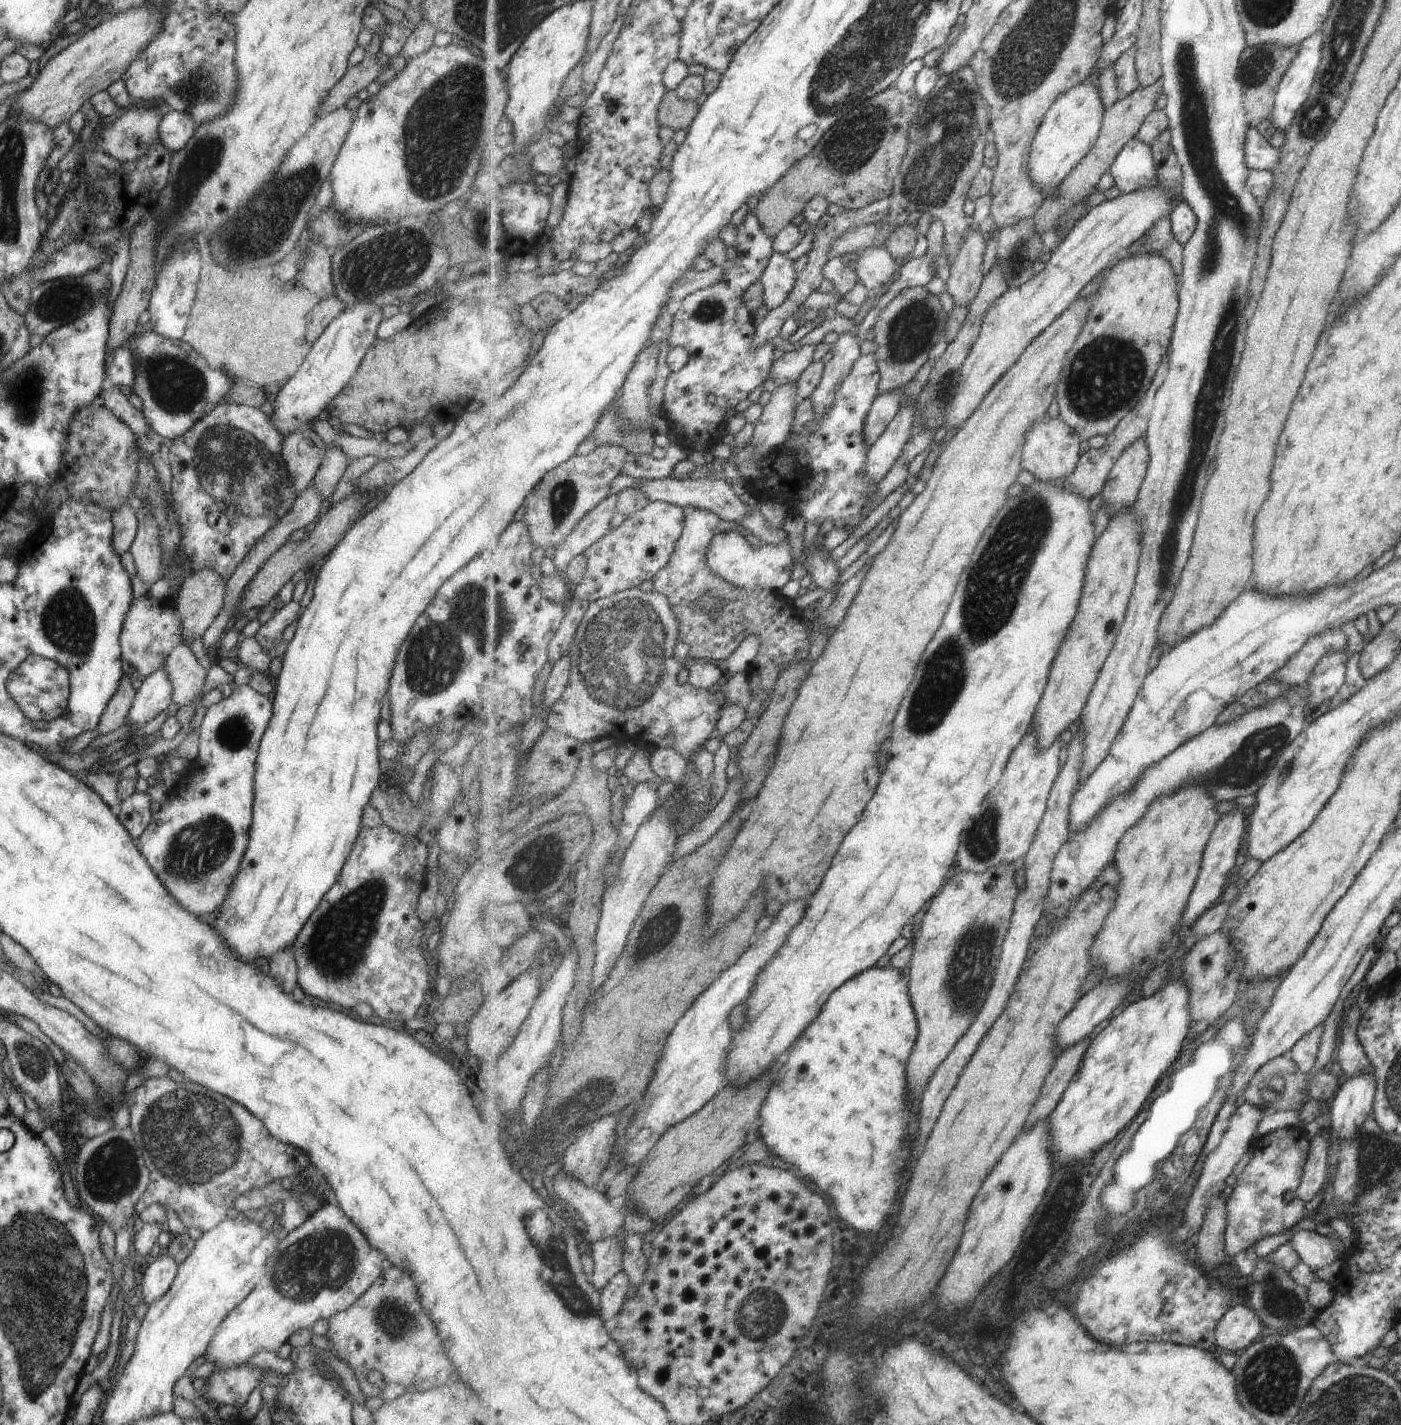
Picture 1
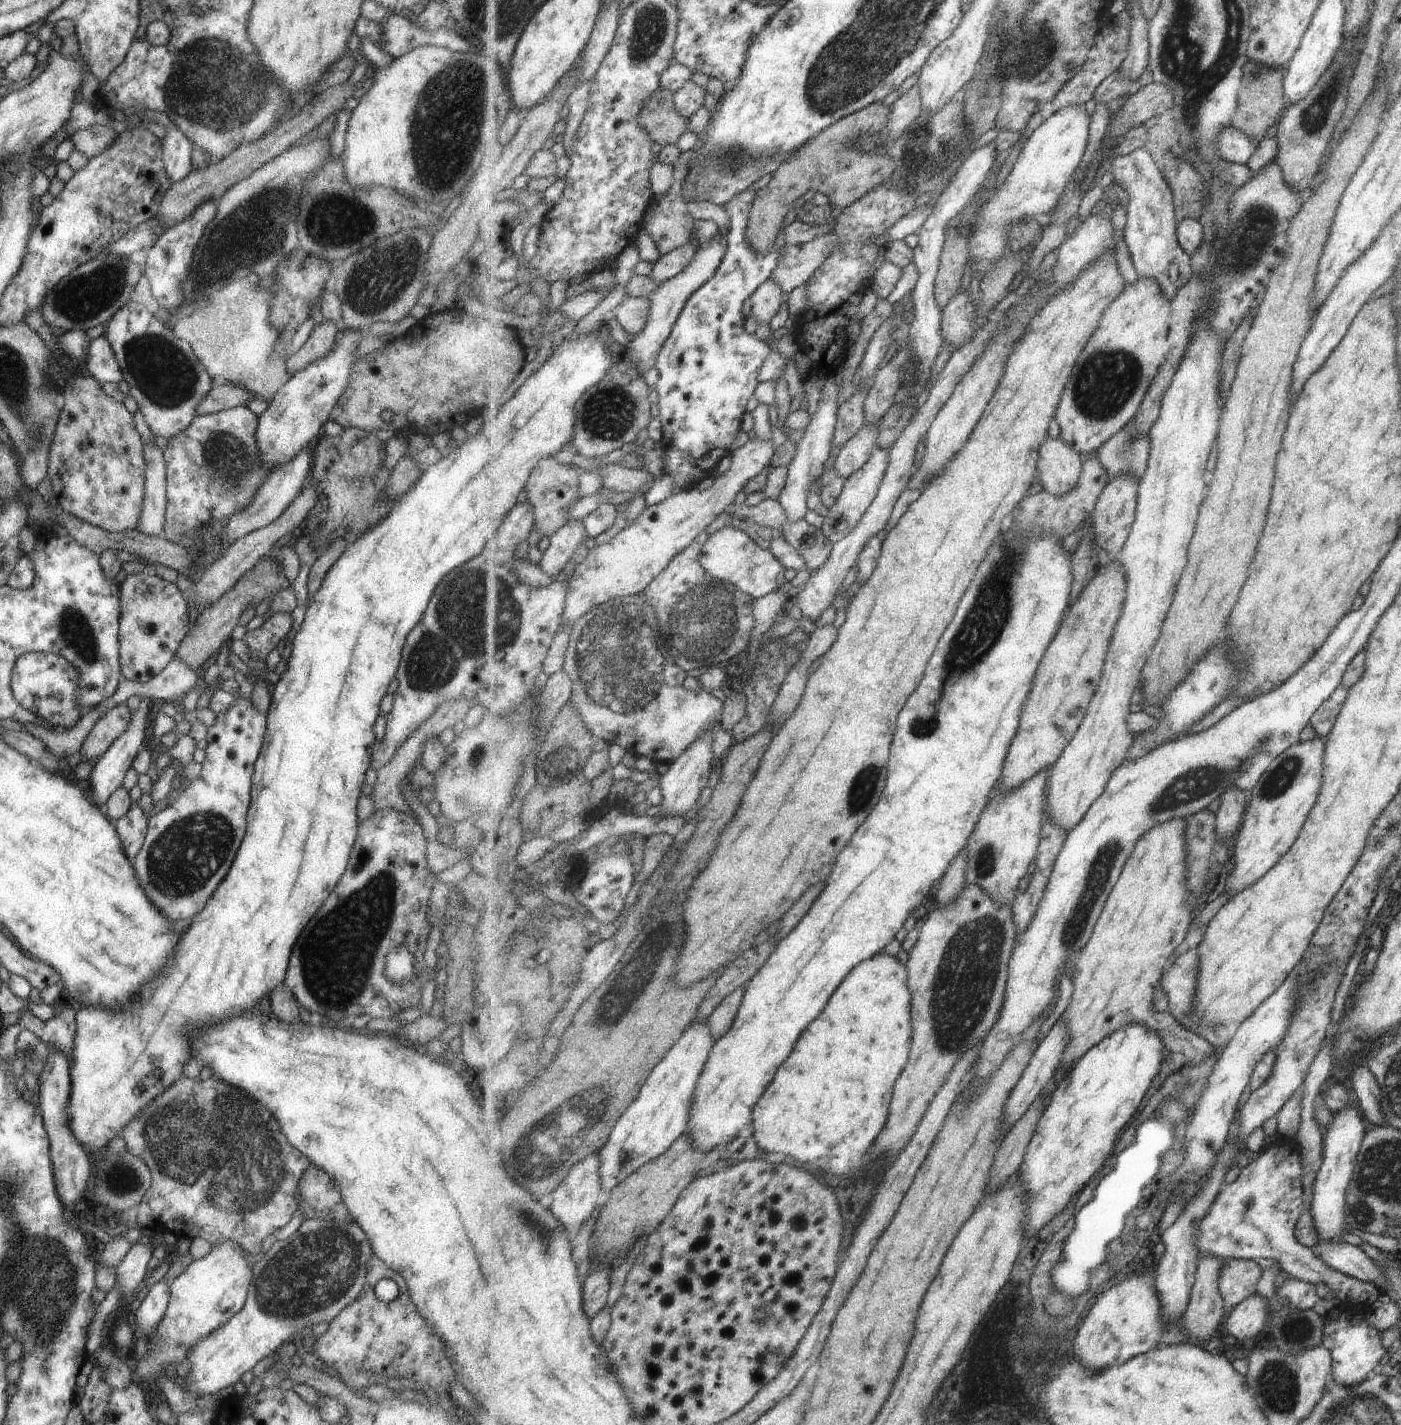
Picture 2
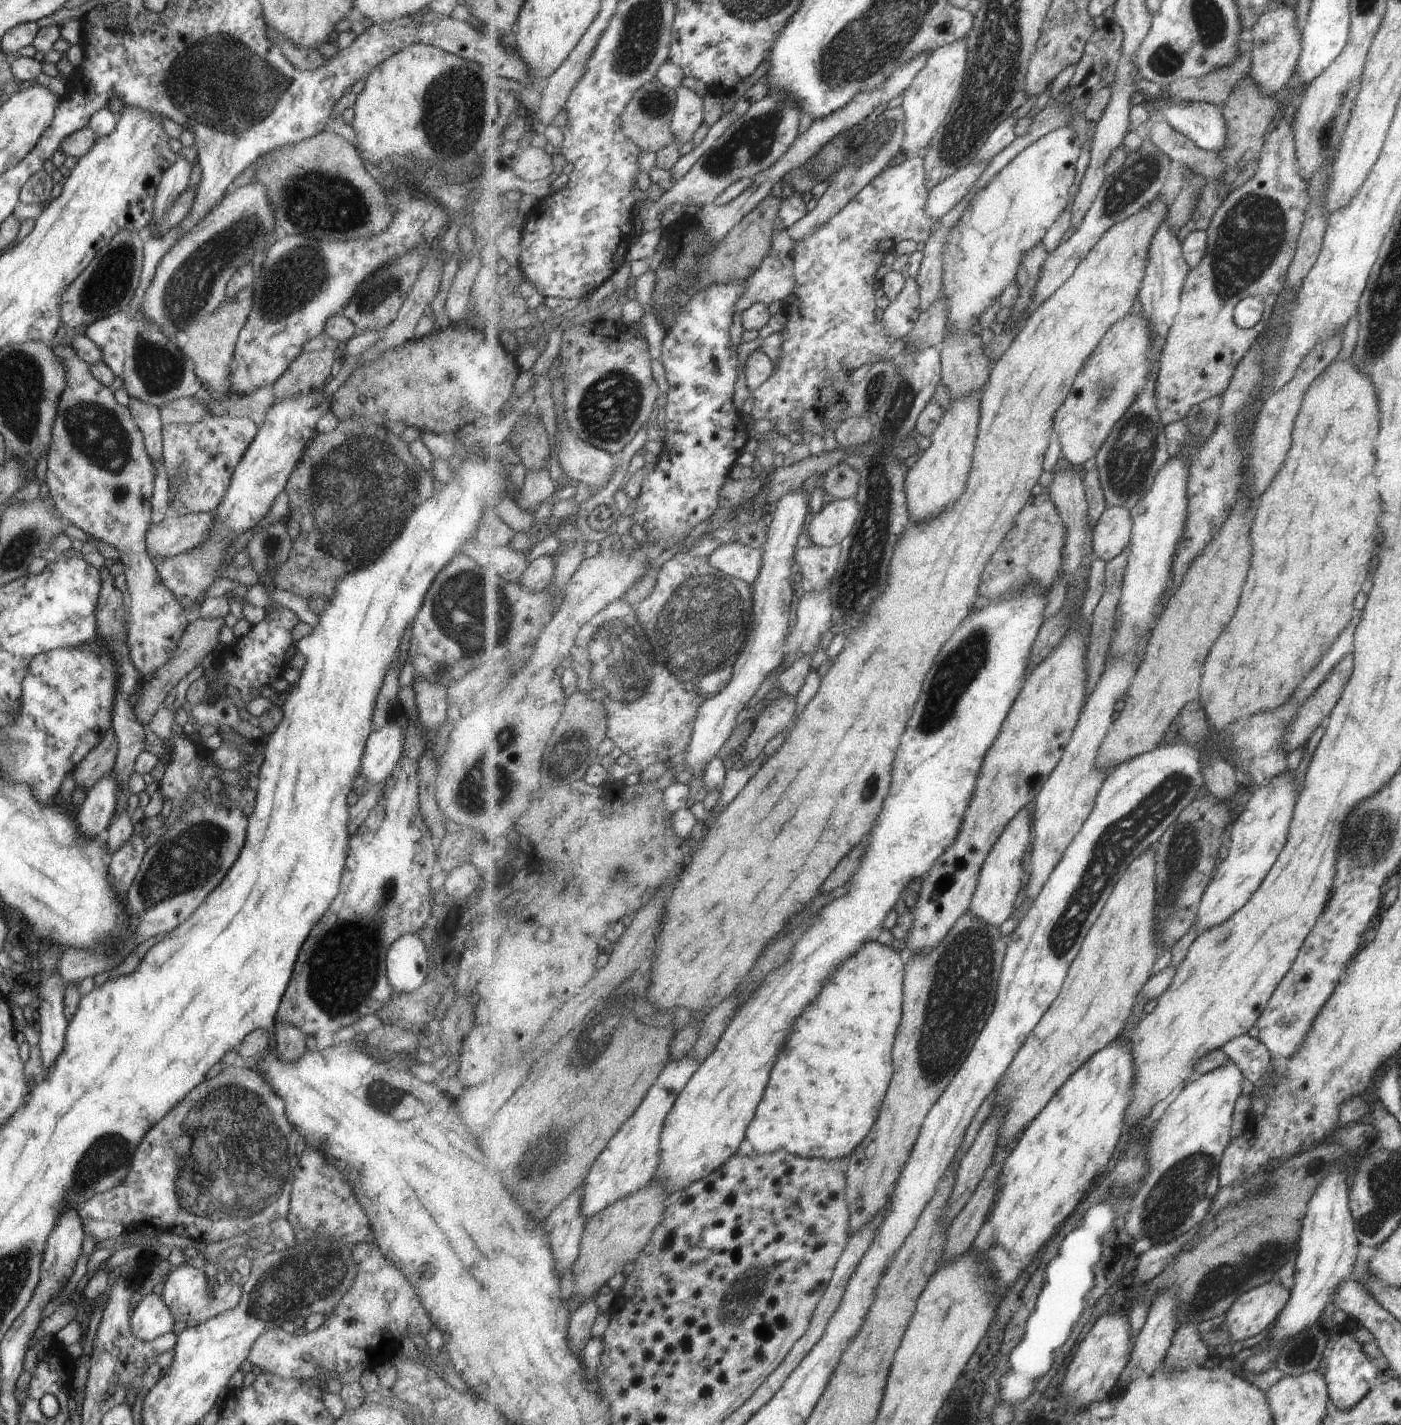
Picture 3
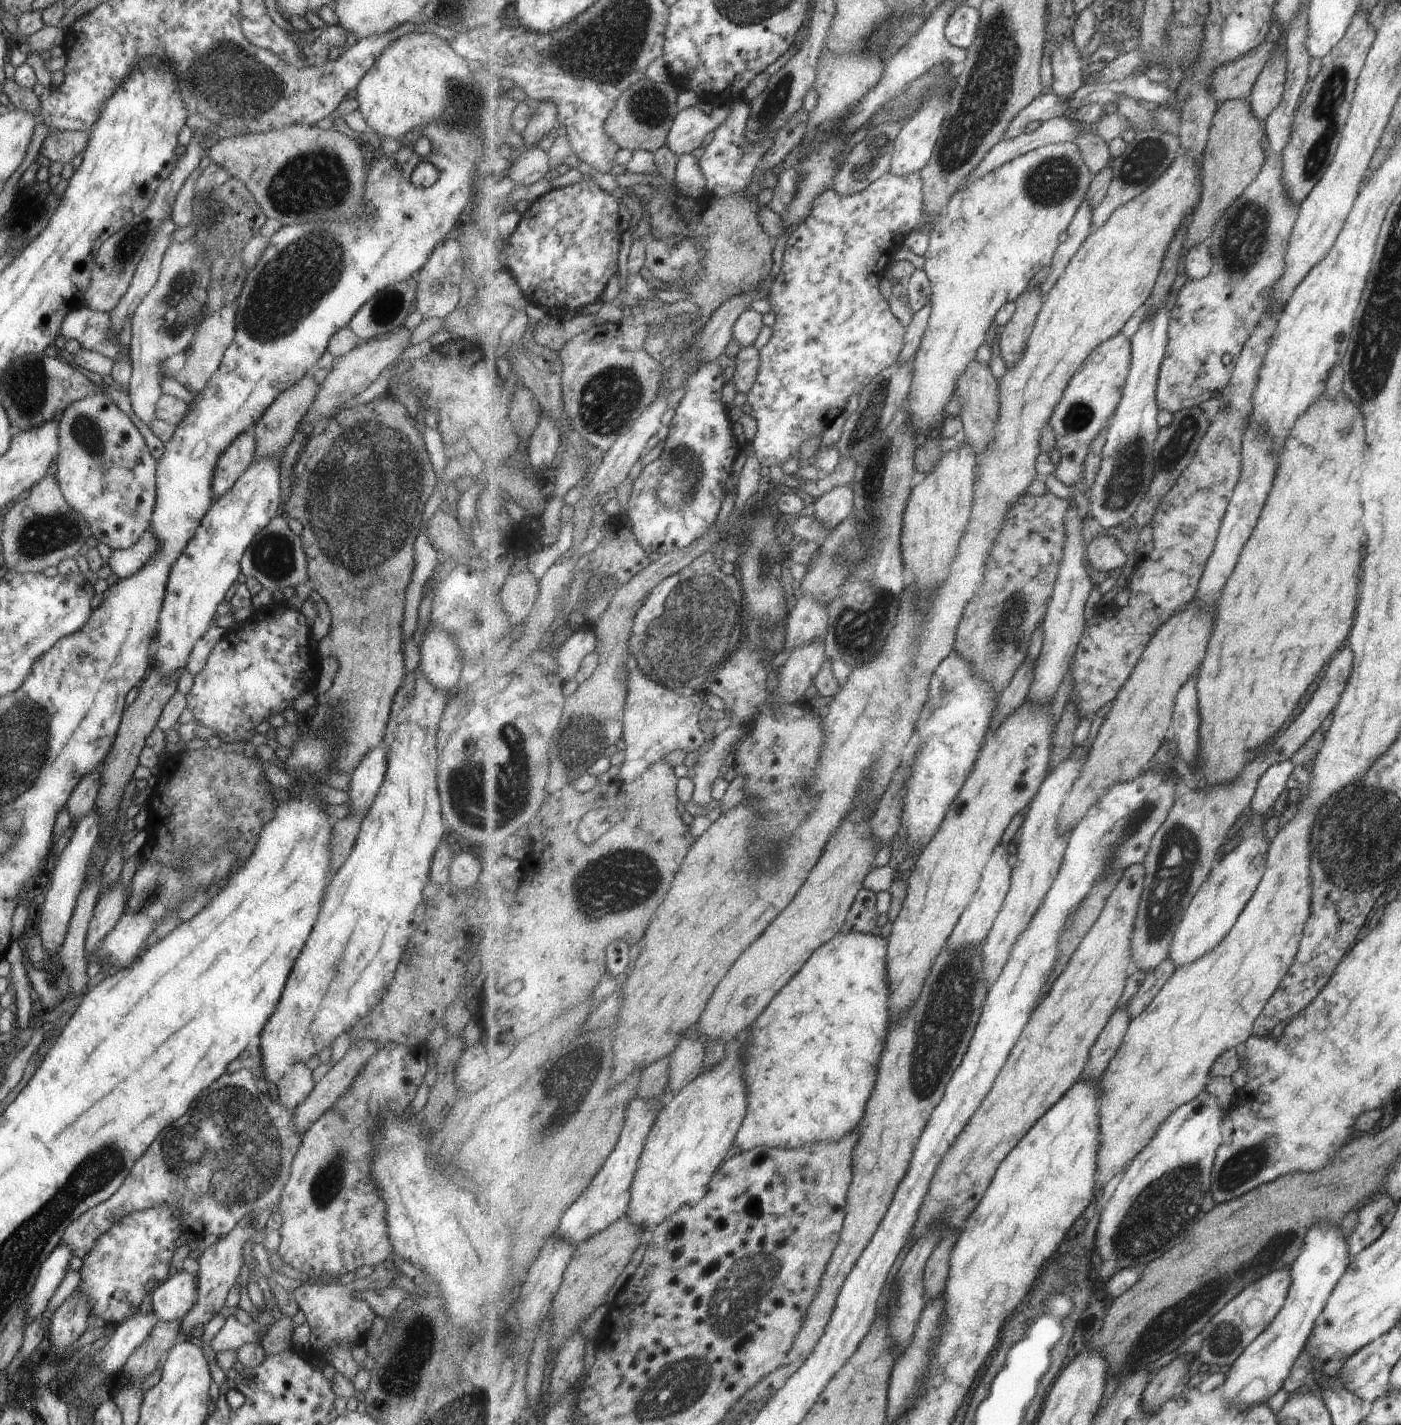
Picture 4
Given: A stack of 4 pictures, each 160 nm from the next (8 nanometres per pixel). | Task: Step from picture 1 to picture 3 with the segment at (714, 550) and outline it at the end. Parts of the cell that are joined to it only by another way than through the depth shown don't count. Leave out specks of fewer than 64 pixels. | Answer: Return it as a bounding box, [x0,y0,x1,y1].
[709,542,763,587]

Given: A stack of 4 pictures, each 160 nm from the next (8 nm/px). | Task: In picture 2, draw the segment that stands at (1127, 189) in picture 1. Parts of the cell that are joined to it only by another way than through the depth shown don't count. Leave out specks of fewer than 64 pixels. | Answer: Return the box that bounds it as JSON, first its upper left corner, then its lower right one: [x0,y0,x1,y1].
[1111,149,1194,302]

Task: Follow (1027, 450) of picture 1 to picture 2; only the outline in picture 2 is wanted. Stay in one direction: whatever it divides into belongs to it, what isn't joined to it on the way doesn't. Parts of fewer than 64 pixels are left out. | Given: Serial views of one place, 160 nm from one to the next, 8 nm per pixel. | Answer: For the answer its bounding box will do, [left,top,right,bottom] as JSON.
[1038,436,1085,496]

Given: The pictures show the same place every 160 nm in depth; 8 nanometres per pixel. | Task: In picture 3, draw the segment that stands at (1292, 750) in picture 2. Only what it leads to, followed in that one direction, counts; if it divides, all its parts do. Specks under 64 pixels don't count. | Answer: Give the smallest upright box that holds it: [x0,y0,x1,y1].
[1194,768,1299,936]

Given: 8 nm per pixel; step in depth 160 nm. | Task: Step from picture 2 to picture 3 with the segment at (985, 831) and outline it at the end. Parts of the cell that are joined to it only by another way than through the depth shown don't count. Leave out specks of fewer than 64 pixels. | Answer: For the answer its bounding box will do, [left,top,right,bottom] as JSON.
[970,808,1033,926]

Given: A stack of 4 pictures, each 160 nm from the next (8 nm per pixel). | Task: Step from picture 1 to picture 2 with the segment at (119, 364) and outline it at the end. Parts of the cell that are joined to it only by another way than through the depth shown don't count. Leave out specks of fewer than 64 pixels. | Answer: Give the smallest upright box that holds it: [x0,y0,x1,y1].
[84,338,122,383]

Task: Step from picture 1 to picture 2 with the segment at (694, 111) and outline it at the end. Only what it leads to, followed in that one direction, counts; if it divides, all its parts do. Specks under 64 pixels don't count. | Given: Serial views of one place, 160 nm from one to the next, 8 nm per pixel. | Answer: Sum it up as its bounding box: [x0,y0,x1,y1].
[640,89,687,146]

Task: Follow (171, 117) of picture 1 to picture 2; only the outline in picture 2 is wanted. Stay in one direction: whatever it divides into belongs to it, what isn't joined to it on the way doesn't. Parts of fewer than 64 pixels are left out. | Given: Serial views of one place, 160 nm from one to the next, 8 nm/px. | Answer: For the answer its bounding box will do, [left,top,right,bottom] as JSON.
[161,122,193,182]

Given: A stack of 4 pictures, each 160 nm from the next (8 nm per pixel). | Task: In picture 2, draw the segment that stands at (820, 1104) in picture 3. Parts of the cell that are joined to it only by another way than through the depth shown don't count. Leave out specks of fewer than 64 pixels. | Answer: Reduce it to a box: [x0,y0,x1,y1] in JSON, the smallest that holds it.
[752,953,912,1181]

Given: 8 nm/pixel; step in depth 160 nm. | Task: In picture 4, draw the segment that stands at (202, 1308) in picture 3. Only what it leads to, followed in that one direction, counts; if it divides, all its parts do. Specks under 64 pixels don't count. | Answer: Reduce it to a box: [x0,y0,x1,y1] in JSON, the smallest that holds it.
[152,1269,196,1322]

